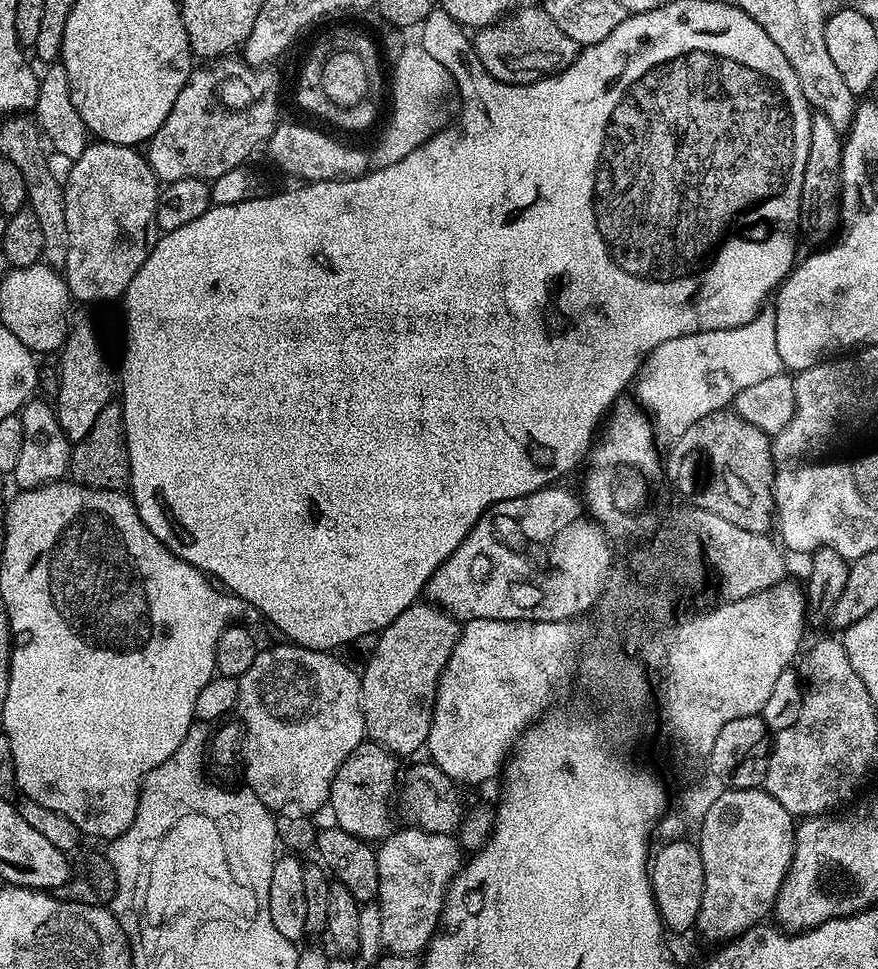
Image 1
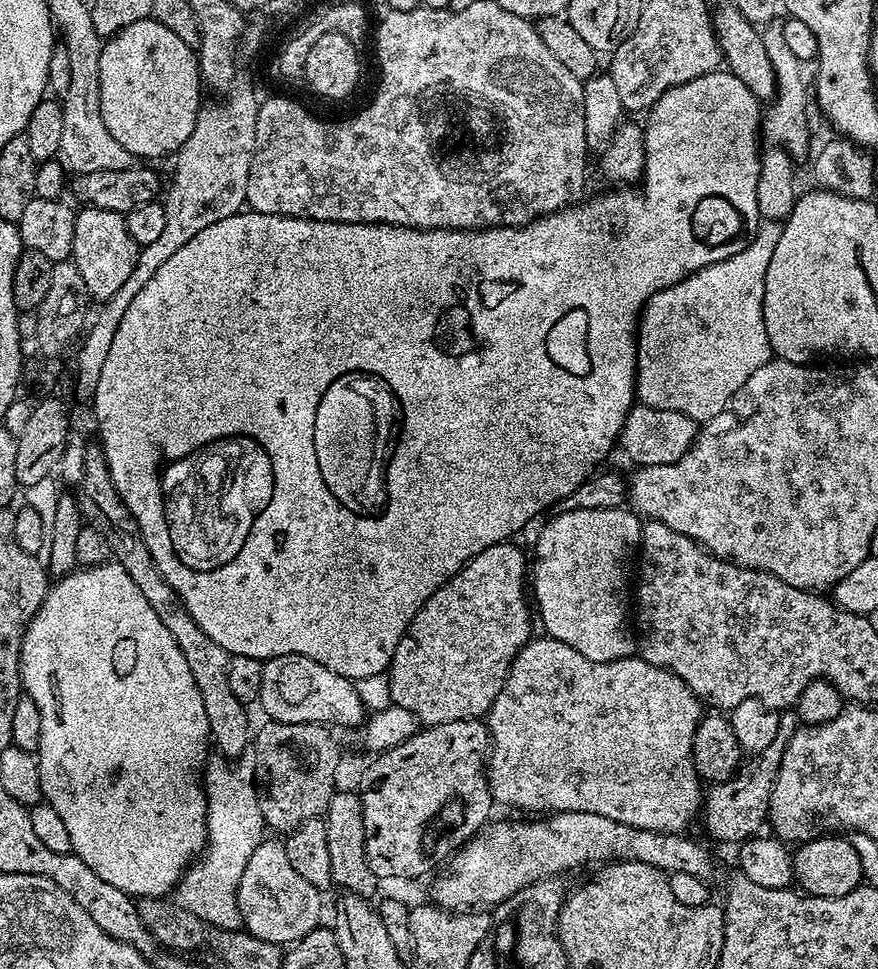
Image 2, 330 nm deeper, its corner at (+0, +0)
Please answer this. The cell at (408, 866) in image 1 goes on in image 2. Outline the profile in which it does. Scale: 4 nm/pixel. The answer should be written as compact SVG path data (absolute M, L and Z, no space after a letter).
M558 812L551 818L530 819L534 820L516 820L513 824L500 820L497 824L484 824L471 839L463 842L461 852L453 858L448 872L433 882L431 903L445 912L488 910L536 880L560 876L571 868L580 868L595 860L646 862L669 874L694 874L705 882L711 881L716 872L711 854L688 834L638 830L614 822L614 818L585 812Z

